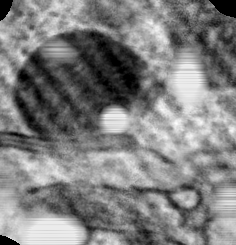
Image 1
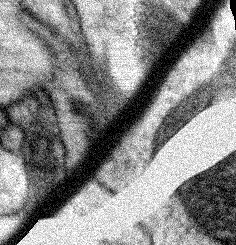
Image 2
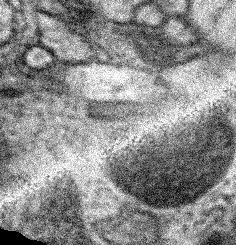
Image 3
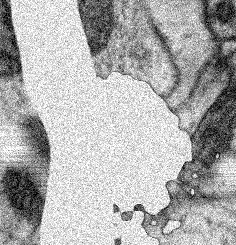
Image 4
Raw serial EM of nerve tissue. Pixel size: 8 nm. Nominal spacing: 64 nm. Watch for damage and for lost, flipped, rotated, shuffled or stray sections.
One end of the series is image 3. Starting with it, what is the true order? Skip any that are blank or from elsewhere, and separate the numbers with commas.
3, 1, 2, 4

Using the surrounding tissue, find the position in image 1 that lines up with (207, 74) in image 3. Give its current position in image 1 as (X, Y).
(17, 176)

